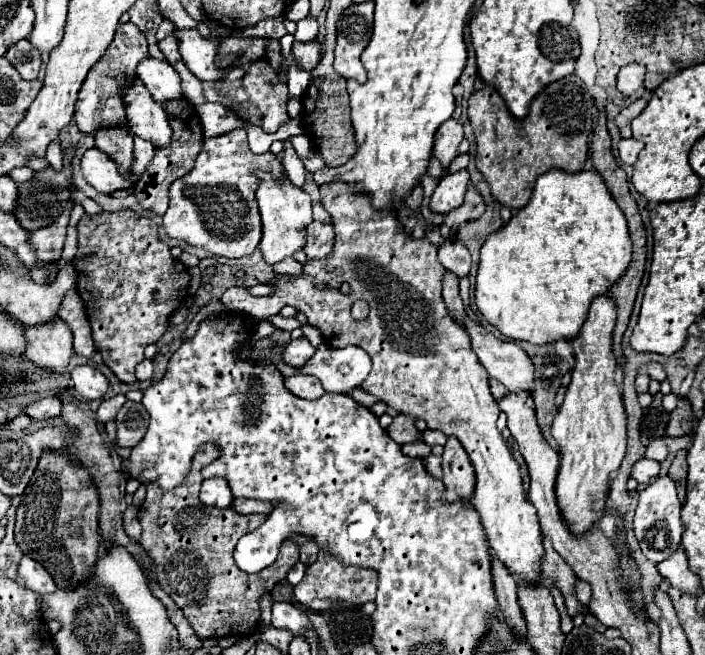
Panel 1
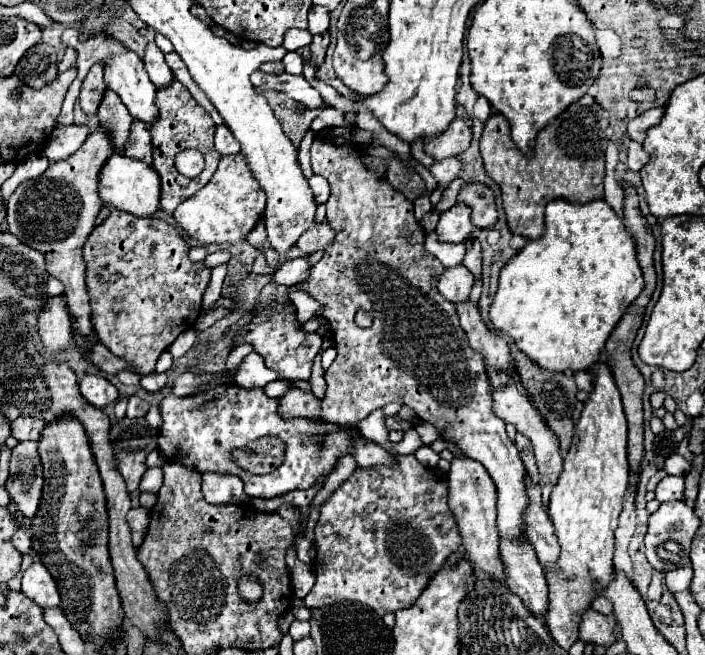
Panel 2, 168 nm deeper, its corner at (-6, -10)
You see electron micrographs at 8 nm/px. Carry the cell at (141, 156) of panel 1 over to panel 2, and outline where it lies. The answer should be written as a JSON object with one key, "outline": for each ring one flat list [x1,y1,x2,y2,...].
{"outline":[[140,121,132,123,132,135,124,147,124,155,152,165,152,137,144,123]]}

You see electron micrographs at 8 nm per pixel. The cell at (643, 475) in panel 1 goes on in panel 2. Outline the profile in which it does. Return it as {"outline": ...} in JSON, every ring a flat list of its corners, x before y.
{"outline":[[666,475,654,489,654,495,660,503,664,501,678,501,684,499,684,477]]}

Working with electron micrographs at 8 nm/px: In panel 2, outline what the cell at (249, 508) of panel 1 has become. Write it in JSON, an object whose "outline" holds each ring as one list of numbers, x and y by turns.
{"outline":[[345,455,340,459,338,465,334,468,334,471,332,471,324,485,322,485,320,493,312,499,308,511,320,509,320,505,324,504,324,501,326,501,326,499,328,499,328,497,330,497,330,495,332,495,332,493,351,476,355,469,356,462,353,457,350,457,350,455]]}

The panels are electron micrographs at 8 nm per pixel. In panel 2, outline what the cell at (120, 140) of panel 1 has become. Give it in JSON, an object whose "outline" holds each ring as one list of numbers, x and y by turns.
{"outline":[[108,89,104,93,104,99,102,99,96,115,100,119,100,127,108,135,110,143,114,145,114,149,122,151,124,143,128,141,130,127,132,127,134,119,128,113,128,109,124,107,124,103,120,103,120,97,114,91]]}

